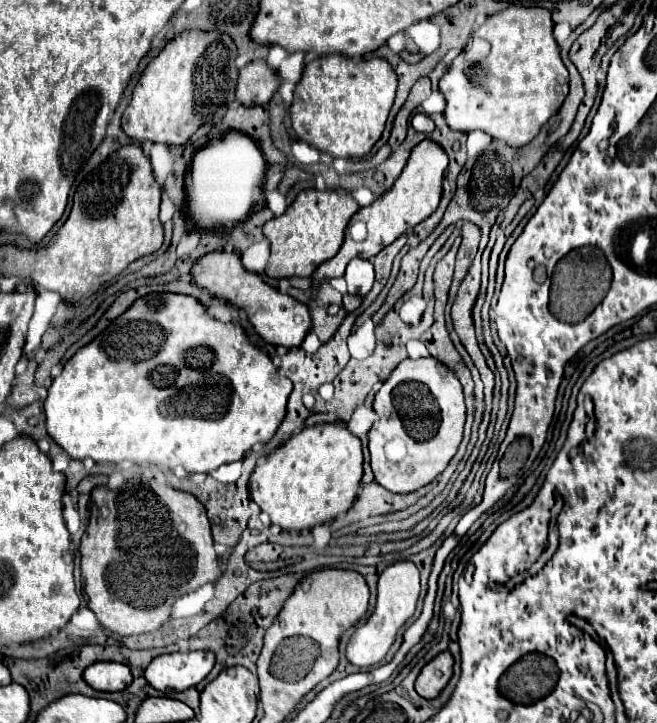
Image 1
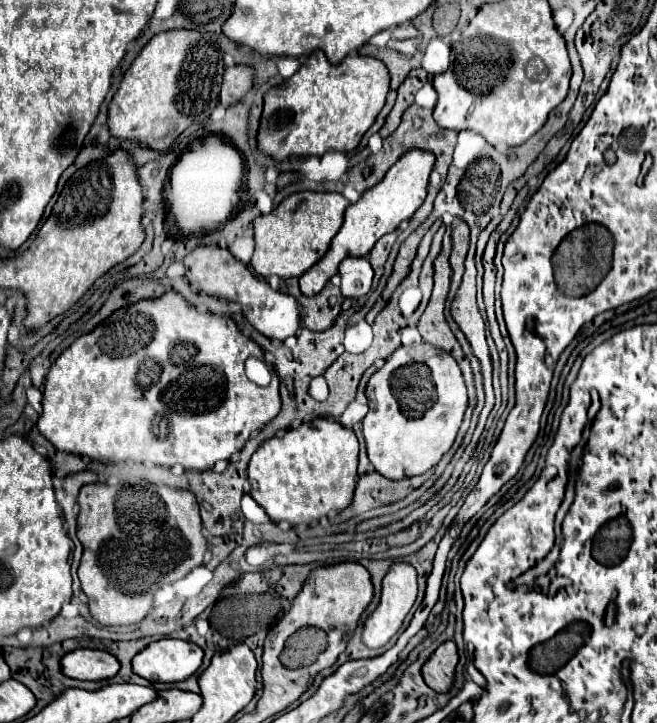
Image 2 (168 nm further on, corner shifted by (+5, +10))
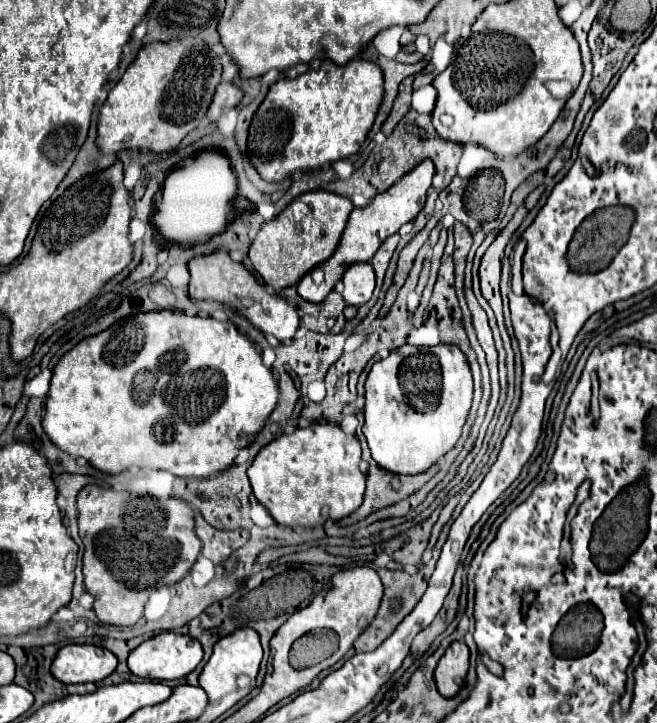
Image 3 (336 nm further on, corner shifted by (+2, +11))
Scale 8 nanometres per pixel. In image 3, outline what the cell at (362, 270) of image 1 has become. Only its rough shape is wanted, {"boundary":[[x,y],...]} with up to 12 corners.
{"boundary":[[370,262],[352,264],[342,278],[342,296],[362,306],[374,292]]}

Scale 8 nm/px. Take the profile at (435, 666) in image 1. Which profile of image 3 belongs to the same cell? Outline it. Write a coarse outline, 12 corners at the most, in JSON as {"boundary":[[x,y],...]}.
{"boundary":[[452,642],[434,672],[438,692],[452,698],[464,686],[470,650]]}

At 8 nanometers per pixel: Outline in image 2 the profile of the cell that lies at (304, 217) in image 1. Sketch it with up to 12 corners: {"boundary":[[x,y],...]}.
{"boundary":[[301,191],[253,221],[251,267],[301,277],[329,249],[349,201]]}

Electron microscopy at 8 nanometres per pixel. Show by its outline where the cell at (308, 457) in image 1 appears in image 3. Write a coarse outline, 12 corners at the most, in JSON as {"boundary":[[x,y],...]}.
{"boundary":[[332,422],[282,434],[248,468],[278,524],[362,504],[360,442]]}

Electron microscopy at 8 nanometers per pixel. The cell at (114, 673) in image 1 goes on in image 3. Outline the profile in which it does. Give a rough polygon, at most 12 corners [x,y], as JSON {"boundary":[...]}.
{"boundary":[[66,644],[50,672],[64,684],[100,682],[116,656],[94,644]]}

